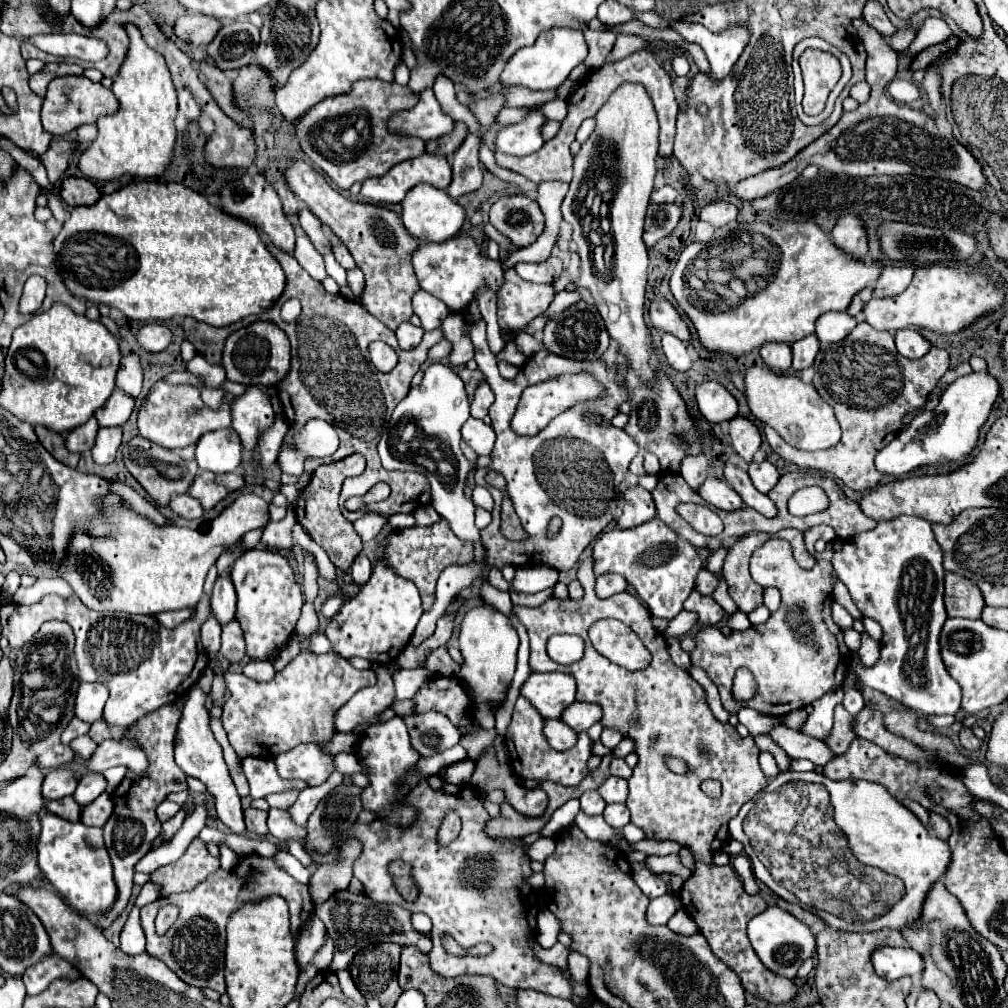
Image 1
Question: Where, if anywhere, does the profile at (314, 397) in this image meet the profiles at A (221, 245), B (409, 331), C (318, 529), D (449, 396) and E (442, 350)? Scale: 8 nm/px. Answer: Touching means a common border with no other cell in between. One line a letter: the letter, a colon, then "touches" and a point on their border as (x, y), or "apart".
A: touches (280, 268)
B: touches (407, 349)
C: touches (344, 479)
D: touches (404, 470)
E: touches (432, 346)

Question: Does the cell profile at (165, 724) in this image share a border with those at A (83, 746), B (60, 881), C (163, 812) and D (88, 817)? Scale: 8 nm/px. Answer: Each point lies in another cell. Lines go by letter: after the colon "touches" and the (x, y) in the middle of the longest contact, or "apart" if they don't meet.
A: apart
B: touches (113, 876)
C: touches (156, 813)
D: touches (112, 811)

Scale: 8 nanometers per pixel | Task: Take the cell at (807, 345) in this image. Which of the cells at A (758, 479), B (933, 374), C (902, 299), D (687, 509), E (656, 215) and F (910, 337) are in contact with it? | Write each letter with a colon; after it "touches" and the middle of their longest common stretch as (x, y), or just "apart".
A: apart
B: touches (816, 354)
C: apart
D: apart
E: apart
F: apart

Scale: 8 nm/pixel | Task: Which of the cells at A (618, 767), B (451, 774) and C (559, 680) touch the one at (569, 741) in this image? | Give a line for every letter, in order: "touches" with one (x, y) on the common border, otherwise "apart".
A: apart
B: apart
C: touches (552, 718)

